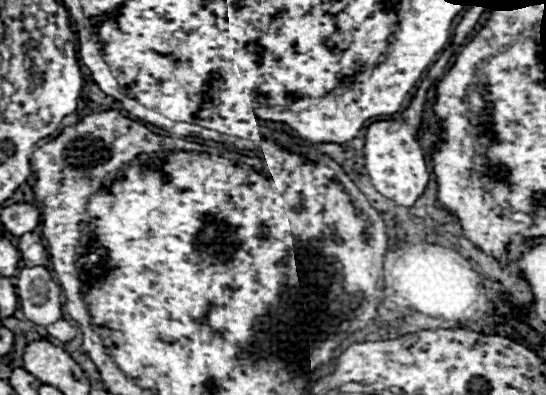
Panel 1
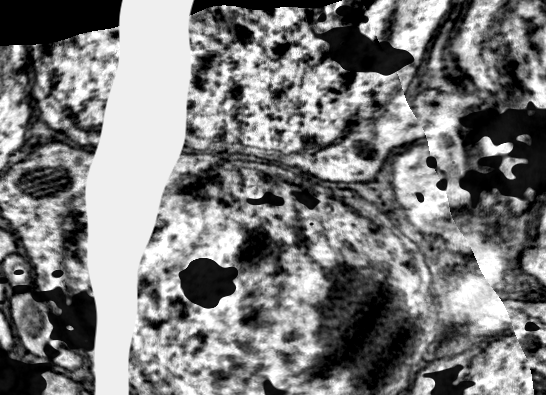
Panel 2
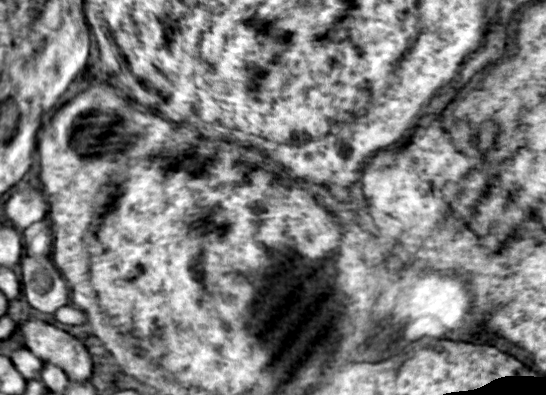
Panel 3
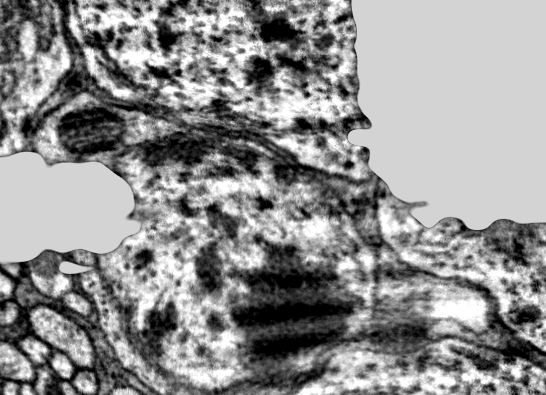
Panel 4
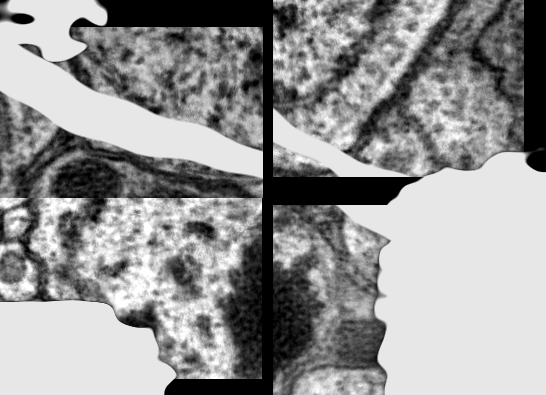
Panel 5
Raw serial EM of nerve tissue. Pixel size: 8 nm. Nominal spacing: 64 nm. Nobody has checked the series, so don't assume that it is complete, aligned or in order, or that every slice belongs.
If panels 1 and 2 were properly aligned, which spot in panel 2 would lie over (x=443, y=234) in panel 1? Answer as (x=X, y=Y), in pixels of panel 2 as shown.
(x=474, y=213)

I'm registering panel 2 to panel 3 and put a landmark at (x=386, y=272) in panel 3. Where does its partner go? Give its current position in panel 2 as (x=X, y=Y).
(x=431, y=277)

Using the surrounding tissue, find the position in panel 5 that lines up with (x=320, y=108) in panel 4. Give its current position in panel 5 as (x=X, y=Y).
(x=292, y=69)

